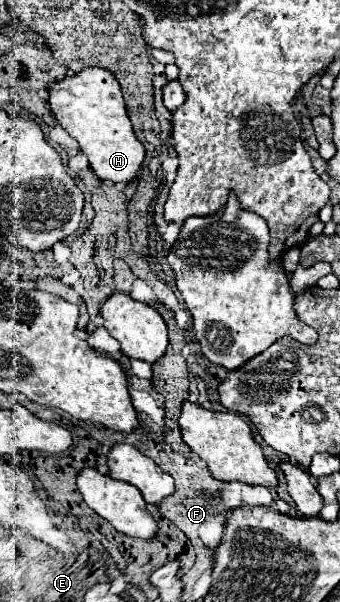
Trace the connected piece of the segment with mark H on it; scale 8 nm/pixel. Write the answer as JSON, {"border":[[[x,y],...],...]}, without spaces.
{"border":[[[90,66],[80,74],[56,82],[50,88],[48,102],[58,124],[80,144],[80,150],[88,156],[90,166],[100,180],[126,186],[140,176],[146,150],[134,134],[120,84],[110,70]]]}

